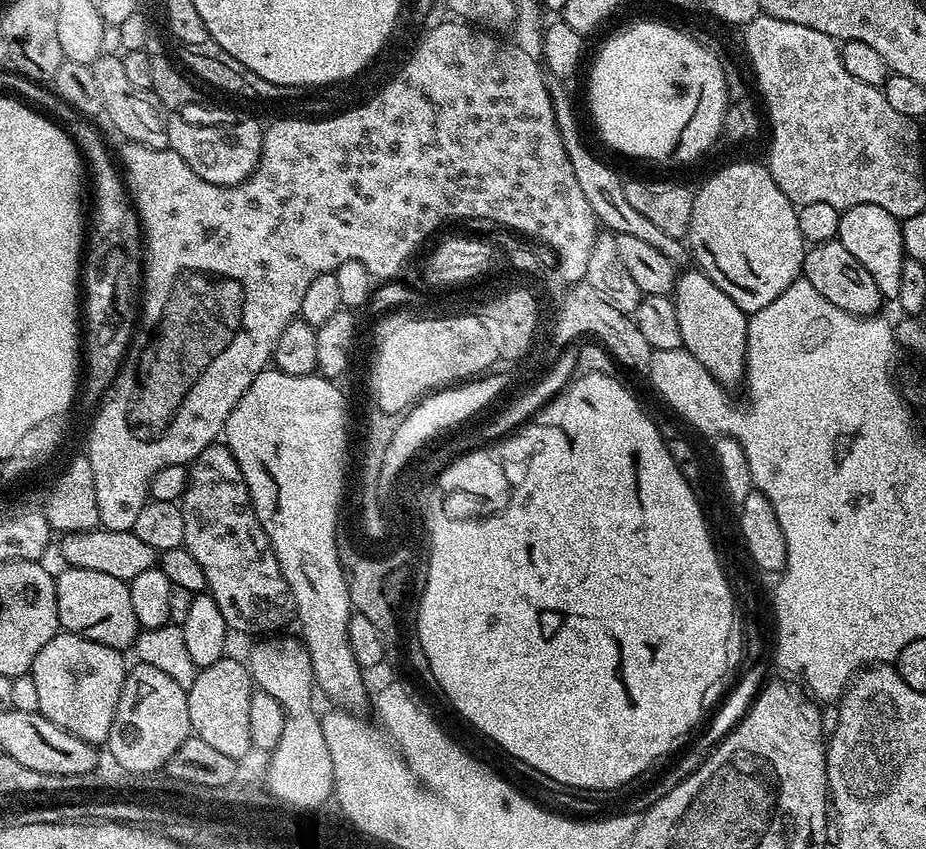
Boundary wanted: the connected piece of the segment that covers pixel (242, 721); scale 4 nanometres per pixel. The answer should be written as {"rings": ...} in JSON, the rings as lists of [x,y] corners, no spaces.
{"rings":[[[225,654],[220,660],[197,671],[194,682],[186,689],[190,706],[190,726],[192,735],[202,738],[214,750],[227,754],[231,760],[240,762],[247,752],[253,751],[250,742],[250,698],[254,691],[252,676],[243,659],[235,660],[231,654]]]}

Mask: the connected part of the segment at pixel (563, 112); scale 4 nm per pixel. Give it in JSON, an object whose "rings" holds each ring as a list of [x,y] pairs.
{"rings":[[[549,77],[548,94],[551,97],[551,104],[554,108],[555,122],[558,123],[558,130],[562,136],[563,146],[566,148],[567,157],[570,158],[570,166],[574,171],[574,178],[577,179],[578,186],[581,187],[582,194],[586,197],[586,202],[594,210],[597,221],[607,230],[615,235],[622,233],[631,234],[634,238],[641,239],[642,242],[649,243],[656,250],[660,250],[670,259],[672,264],[682,266],[685,261],[688,262],[690,254],[687,245],[676,236],[668,235],[662,231],[654,222],[647,221],[634,206],[626,199],[624,183],[606,163],[594,156],[585,146],[580,138],[578,120],[566,90],[567,85],[556,77]]]}

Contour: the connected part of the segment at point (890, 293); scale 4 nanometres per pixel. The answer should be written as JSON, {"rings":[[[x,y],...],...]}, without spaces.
{"rings":[[[873,204],[850,206],[841,211],[836,236],[842,242],[842,246],[846,246],[846,250],[850,250],[850,254],[854,254],[854,258],[858,258],[862,270],[867,270],[870,278],[874,278],[881,297],[885,301],[895,302],[898,298],[898,281],[906,259],[902,246],[900,221],[895,216],[886,214],[886,210],[882,210],[882,206]]]}

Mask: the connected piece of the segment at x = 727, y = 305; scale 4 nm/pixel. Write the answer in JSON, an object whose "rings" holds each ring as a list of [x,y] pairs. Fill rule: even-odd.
{"rings":[[[699,270],[681,271],[676,277],[676,313],[682,330],[682,347],[694,356],[723,386],[739,385],[747,366],[747,326],[749,313],[734,306],[734,298],[718,290]]]}

